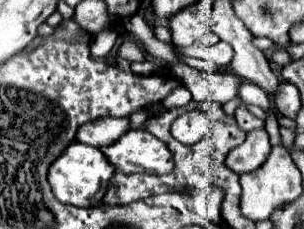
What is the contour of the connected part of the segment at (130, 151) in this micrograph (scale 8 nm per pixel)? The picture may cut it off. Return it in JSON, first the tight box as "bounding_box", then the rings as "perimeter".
{"bounding_box":[99,130,173,172],"perimeter":[[[129,130],[117,142],[99,148],[117,172],[171,172],[173,160],[167,146],[145,130]]]}

